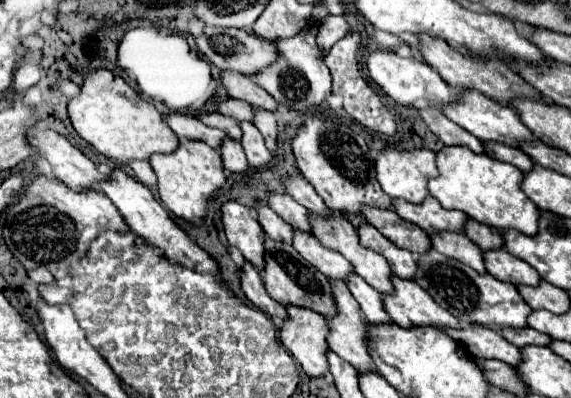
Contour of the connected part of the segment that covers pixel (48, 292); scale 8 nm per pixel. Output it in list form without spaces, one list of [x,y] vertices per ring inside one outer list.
[[[39,285],[39,295],[47,303],[59,305],[59,303],[67,303],[67,299],[73,295],[73,291],[65,289],[65,287],[59,287],[59,285]]]

